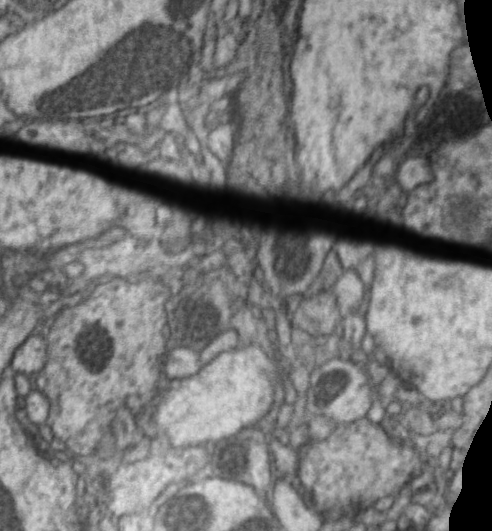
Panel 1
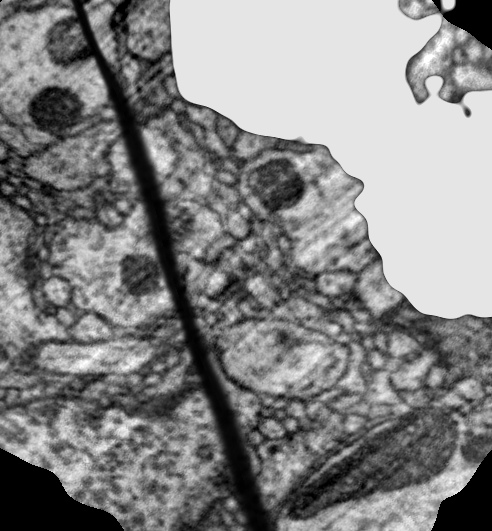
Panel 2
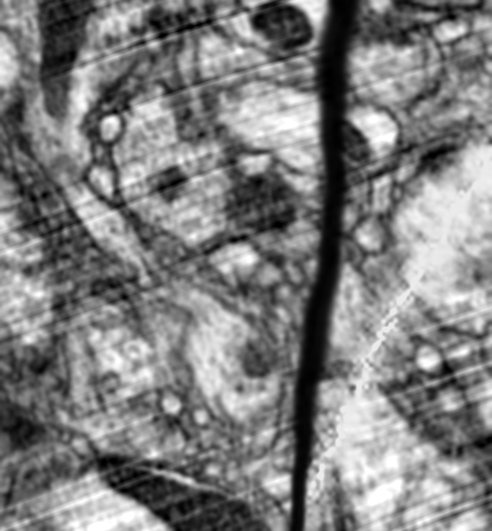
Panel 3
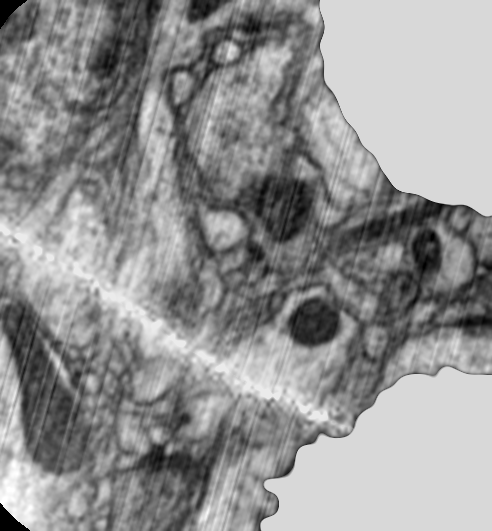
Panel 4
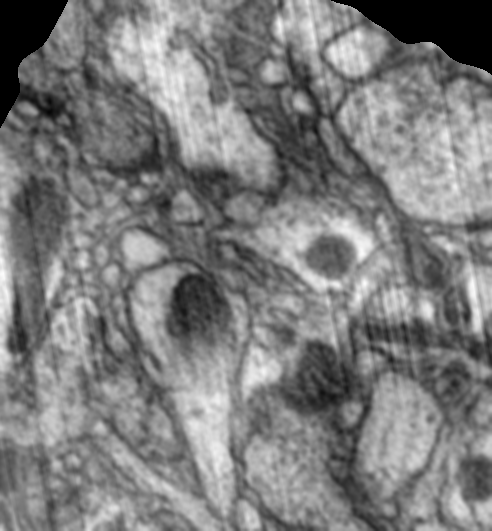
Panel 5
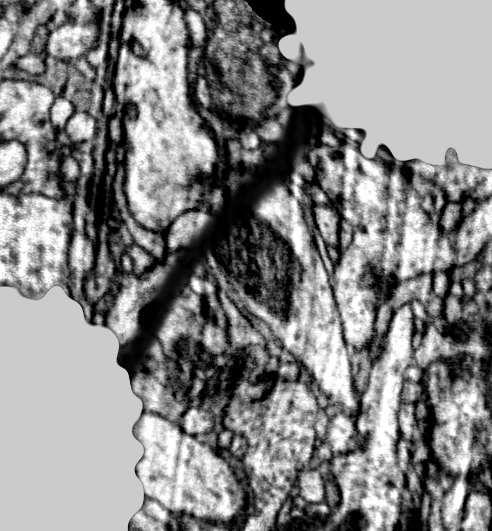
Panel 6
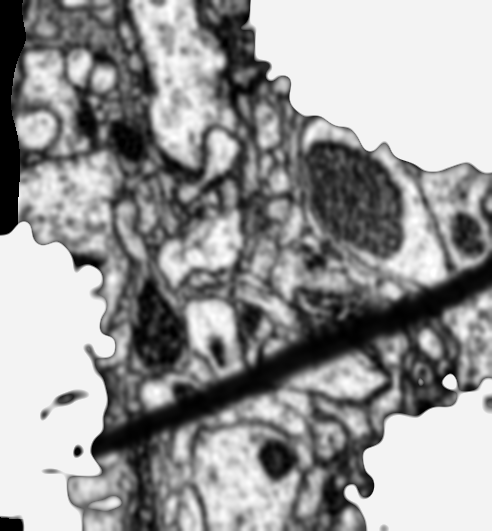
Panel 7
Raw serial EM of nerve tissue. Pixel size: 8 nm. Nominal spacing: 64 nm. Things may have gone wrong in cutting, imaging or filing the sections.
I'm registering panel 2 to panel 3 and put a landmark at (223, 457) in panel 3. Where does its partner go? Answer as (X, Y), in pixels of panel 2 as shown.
(347, 411)

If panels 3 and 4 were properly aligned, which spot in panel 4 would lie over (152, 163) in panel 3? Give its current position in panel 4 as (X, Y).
(234, 107)

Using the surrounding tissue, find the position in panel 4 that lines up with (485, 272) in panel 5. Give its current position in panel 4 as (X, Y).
(461, 275)

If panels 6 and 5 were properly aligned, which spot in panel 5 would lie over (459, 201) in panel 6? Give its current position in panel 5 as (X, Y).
(8, 406)

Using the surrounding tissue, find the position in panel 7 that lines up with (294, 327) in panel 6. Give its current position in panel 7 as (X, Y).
(397, 251)

